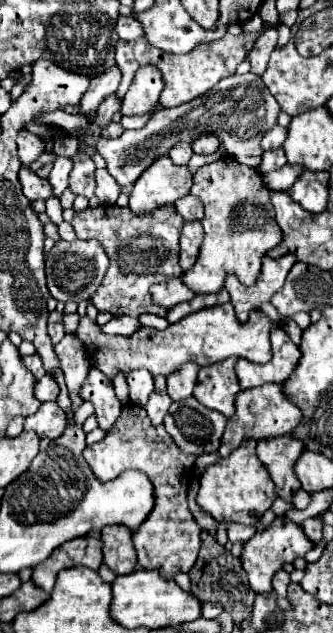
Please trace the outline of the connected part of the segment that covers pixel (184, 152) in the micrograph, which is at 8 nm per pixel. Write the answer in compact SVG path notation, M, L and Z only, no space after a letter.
M175 143L175 147L169 151L169 157L175 165L187 165L191 155L193 155L193 149L189 143Z

